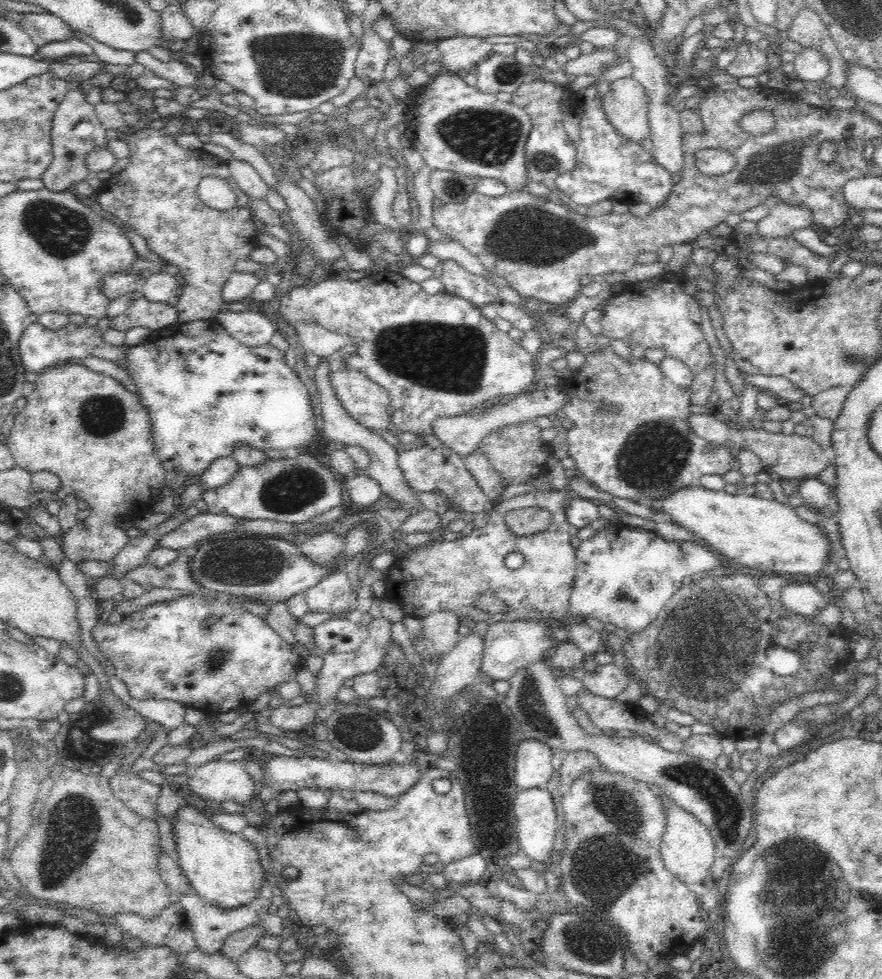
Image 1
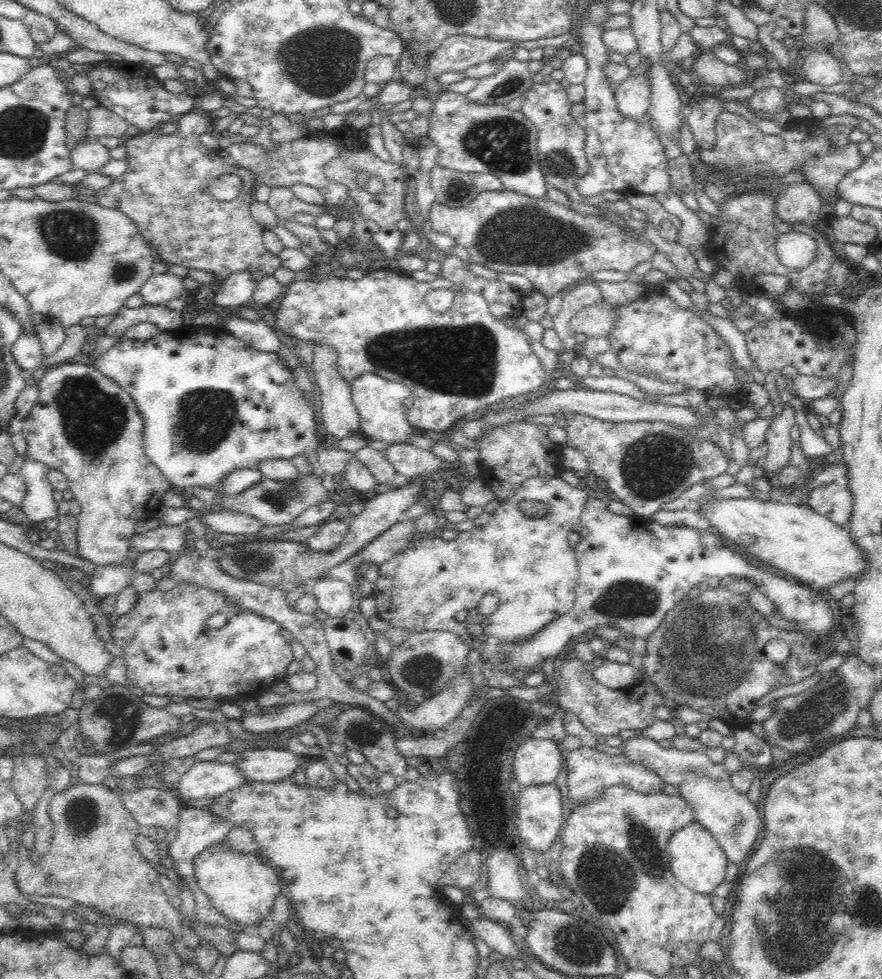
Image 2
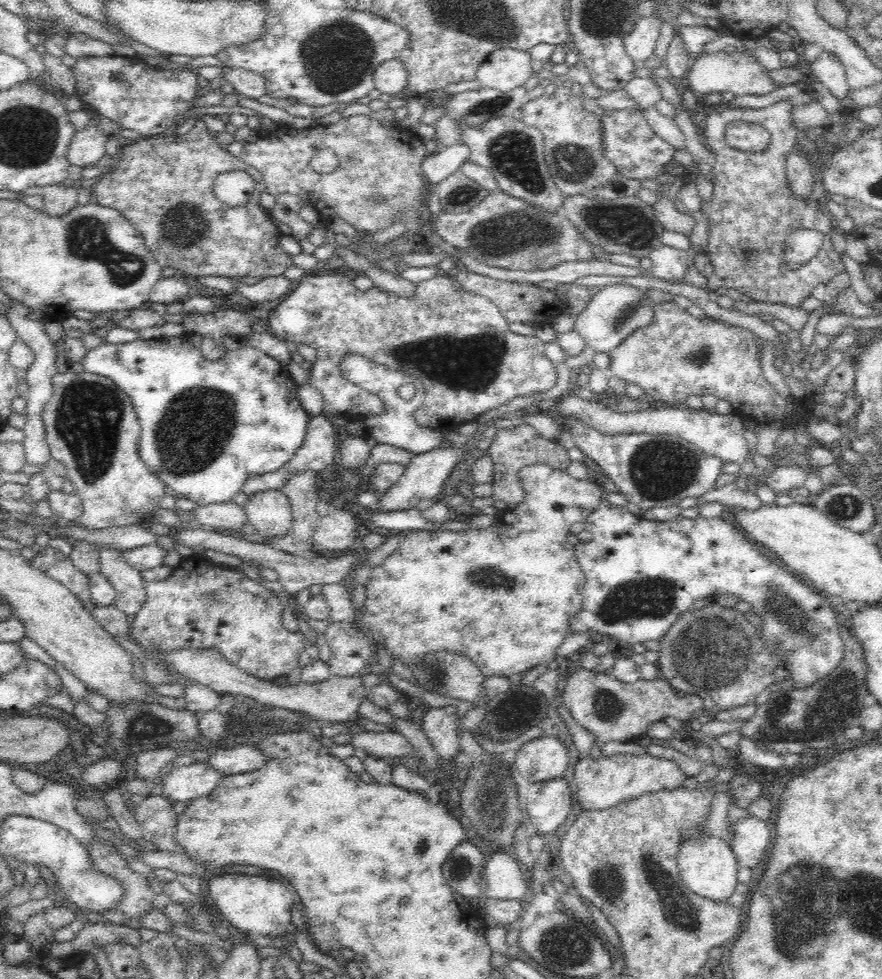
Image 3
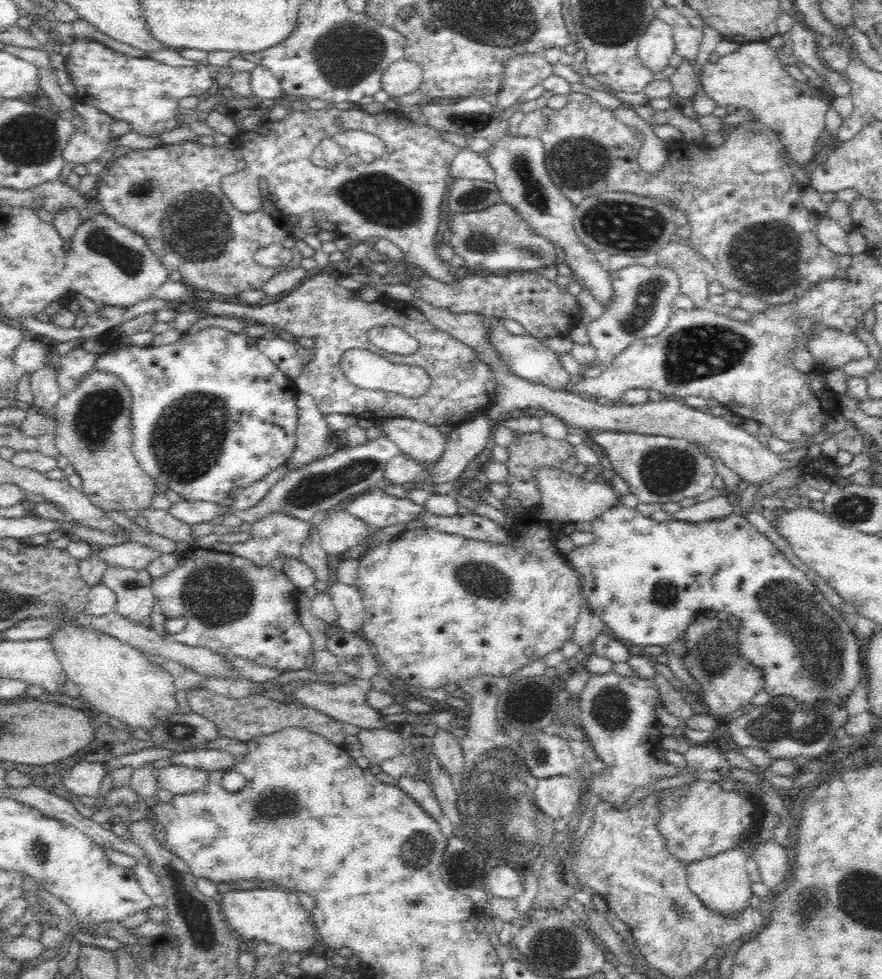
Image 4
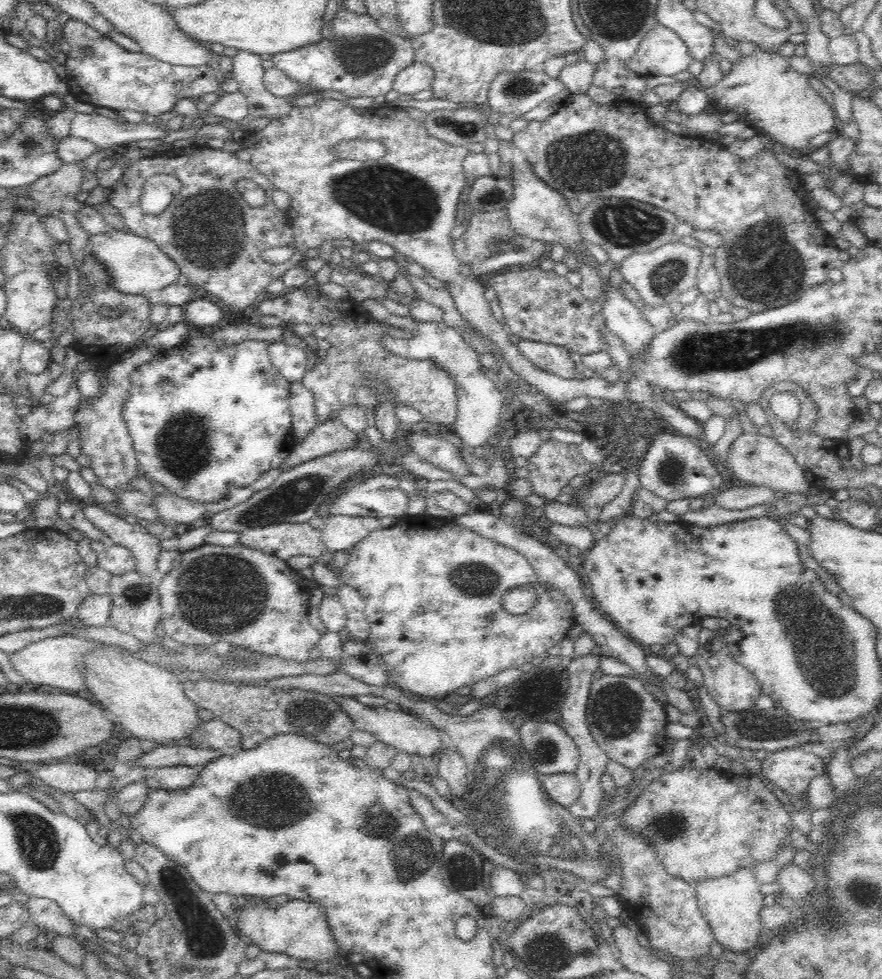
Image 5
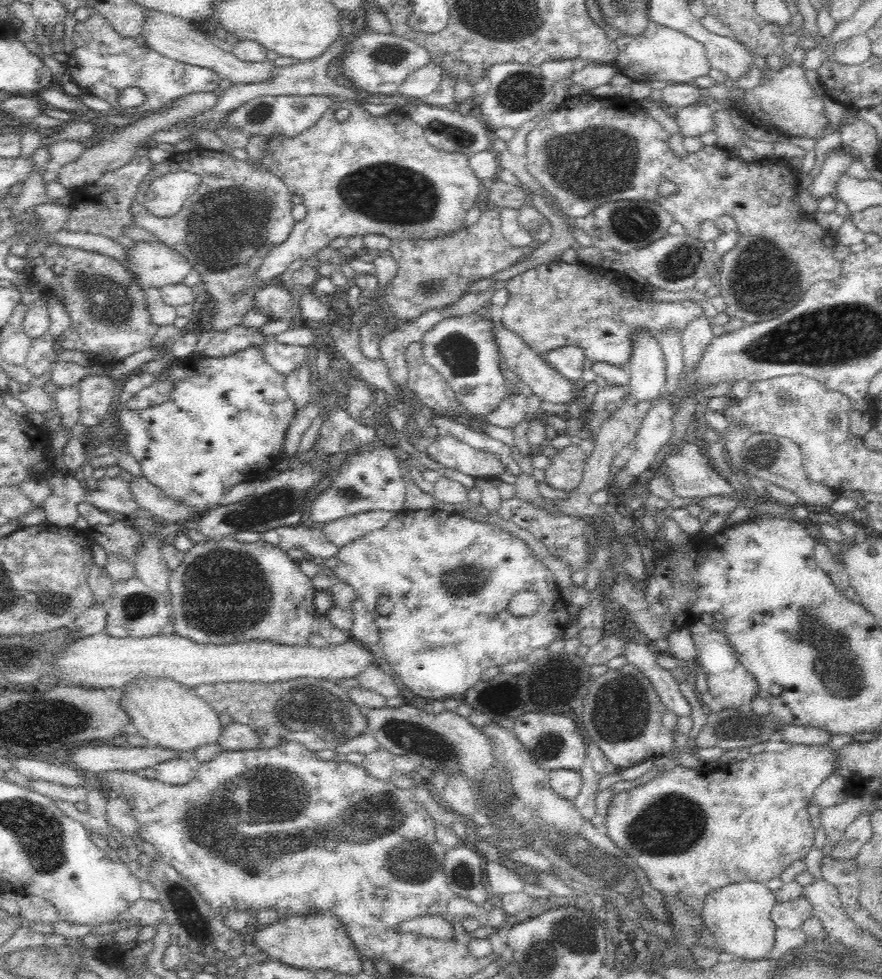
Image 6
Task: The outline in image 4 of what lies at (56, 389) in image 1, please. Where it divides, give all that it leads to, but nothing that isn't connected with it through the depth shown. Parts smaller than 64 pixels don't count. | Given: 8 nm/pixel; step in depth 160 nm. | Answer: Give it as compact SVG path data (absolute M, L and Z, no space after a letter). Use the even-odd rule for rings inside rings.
M97 370L81 380L78 388L66 396L61 395L53 408L57 422L53 432L54 444L59 456L66 456L69 464L74 466L80 474L84 488L84 495L96 506L105 510L130 510L138 511L150 506L150 499L161 487L146 474L138 464L132 450L131 431L131 392L121 378L107 370ZM108 567L103 576L103 583L116 595L114 610L135 625L149 626L152 609L156 599L152 590L153 578L146 570L130 570L118 567Z

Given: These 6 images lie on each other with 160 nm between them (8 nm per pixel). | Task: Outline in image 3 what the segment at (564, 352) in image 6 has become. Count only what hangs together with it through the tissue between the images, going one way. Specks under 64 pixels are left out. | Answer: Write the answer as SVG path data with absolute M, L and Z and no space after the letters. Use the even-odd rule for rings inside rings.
M308 273L300 280L300 285L296 286L287 294L286 298L270 312L268 318L268 326L272 330L272 335L278 339L289 341L294 344L304 343L316 350L317 356L312 365L307 368L307 382L308 385L316 388L322 397L322 414L327 418L332 418L334 415L342 415L347 418L357 417L359 420L364 420L367 416L376 414L374 406L352 406L352 402L382 402L378 395L372 395L360 387L346 381L340 373L340 360L349 353L356 353L362 355L378 364L396 368L402 372L407 372L411 376L417 376L425 384L425 401L422 406L414 412L415 419L420 426L425 426L428 429L436 429L442 434L447 432L454 432L456 429L467 422L478 419L479 416L494 410L502 404L507 404L516 398L516 396L524 396L529 394L536 394L536 392L546 392L550 390L558 382L558 373L555 366L546 357L545 344L531 336L518 336L508 329L509 323L502 316L500 309L490 302L486 297L481 297L472 293L464 293L464 289L456 283L452 284L450 278L446 278L444 273L439 273L435 278L418 283L417 295L415 299L404 298L396 296L395 294L388 294L385 290L380 288L370 288L368 290L360 290L356 288L350 278L344 278L342 275L324 274L322 276L311 275Z

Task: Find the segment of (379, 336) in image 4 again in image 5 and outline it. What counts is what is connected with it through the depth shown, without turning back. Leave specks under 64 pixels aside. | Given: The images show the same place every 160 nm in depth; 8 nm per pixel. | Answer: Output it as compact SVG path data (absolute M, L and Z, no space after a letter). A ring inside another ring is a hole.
M443 320L420 323L418 334L412 340L397 340L386 338L384 347L396 355L408 359L432 361L448 372L456 387L457 415L450 427L458 436L463 450L487 446L491 443L492 428L499 424L504 405L508 396L497 384L492 373L480 363L480 353L472 345L466 343L463 332L456 327L450 327Z

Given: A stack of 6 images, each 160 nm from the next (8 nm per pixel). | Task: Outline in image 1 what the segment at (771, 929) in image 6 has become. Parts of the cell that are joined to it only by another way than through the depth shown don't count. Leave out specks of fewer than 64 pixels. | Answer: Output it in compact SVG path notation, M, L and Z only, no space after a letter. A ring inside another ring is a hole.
M665 794L661 796L663 803L667 806L668 826L661 840L661 857L670 874L687 886L699 884L705 885L708 879L713 879L714 864L717 850L713 838L708 830L687 811L677 807L674 801Z

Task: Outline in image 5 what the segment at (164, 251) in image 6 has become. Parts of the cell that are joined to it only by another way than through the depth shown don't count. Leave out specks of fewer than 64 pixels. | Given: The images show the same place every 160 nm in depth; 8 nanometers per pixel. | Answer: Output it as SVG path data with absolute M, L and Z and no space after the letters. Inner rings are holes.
M111 231L110 234L98 234L87 238L87 246L100 263L108 265L112 285L122 293L155 297L159 290L177 283L182 274L180 267L152 240L133 233Z

